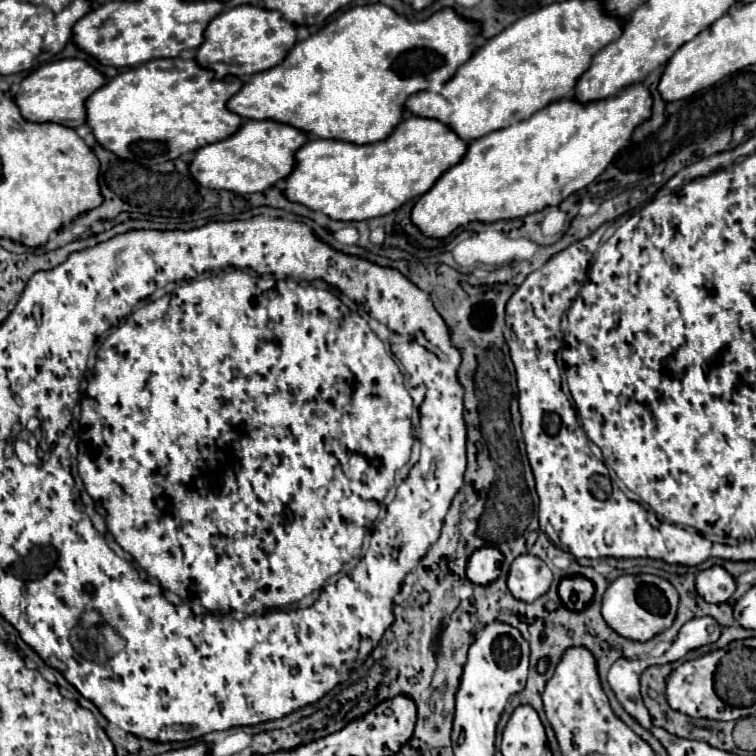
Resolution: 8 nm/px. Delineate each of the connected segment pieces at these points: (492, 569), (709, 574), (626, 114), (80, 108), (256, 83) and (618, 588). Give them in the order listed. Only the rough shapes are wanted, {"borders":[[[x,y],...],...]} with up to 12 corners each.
{"borders":[[[497,548],[471,554],[465,574],[485,586],[499,576],[503,564]],[[723,566],[701,570],[697,592],[707,602],[725,602],[735,580]],[[643,84],[469,142],[411,210],[429,238],[591,184],[649,118]],[[85,60],[47,62],[13,102],[29,122],[85,124],[105,84]],[[355,6],[229,98],[373,144],[469,60],[451,8]],[[625,574],[605,590],[617,634],[651,640],[671,626],[679,594],[653,574]]]}

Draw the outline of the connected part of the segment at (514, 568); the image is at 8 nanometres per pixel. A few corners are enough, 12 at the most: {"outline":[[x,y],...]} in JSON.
{"outline":[[521,554],[507,586],[533,602],[549,590],[553,574],[539,556]]}

